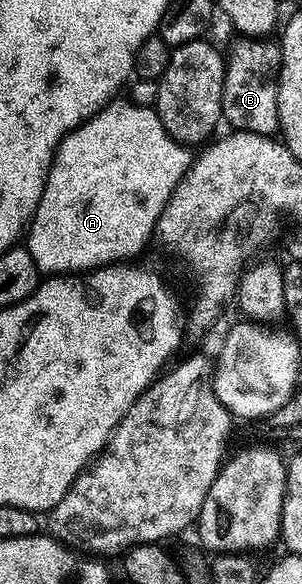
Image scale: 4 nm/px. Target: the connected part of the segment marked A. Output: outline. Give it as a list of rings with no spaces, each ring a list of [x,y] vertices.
[[[114,98],[106,104],[92,118],[82,121],[78,127],[66,134],[66,137],[58,143],[58,149],[54,152],[54,161],[46,175],[46,185],[44,194],[40,198],[40,206],[36,206],[34,219],[28,225],[28,231],[24,236],[24,246],[32,254],[36,262],[39,273],[42,274],[81,274],[92,272],[95,268],[104,268],[108,264],[129,261],[146,243],[150,240],[150,235],[155,235],[158,227],[158,219],[164,210],[166,203],[173,198],[174,191],[181,183],[192,163],[192,152],[185,144],[175,140],[166,131],[164,122],[158,117],[154,108],[149,108],[143,104],[136,104],[129,98]]]

